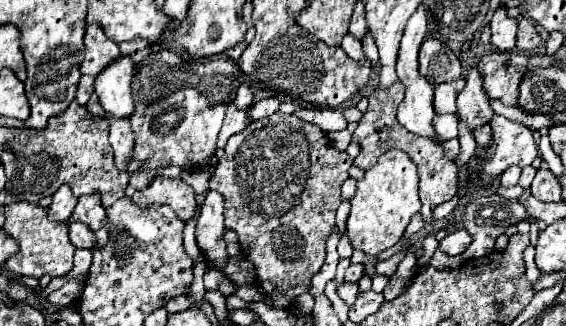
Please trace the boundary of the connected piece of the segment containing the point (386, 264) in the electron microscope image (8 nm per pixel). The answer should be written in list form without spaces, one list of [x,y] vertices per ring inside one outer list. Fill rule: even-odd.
[[[401,250],[401,252],[397,252],[395,256],[391,256],[389,260],[383,260],[383,262],[377,262],[377,266],[375,266],[375,270],[377,270],[377,274],[385,274],[385,276],[393,276],[395,274],[395,270],[397,270],[397,266],[401,260],[403,260],[403,256],[405,256],[405,252],[407,250]]]

